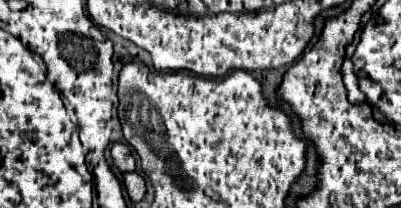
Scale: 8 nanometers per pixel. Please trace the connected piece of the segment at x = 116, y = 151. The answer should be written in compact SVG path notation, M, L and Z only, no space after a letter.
M114 143L112 149L110 149L110 153L112 153L114 165L116 165L122 173L136 169L136 161L134 161L128 145L124 145L124 143Z

